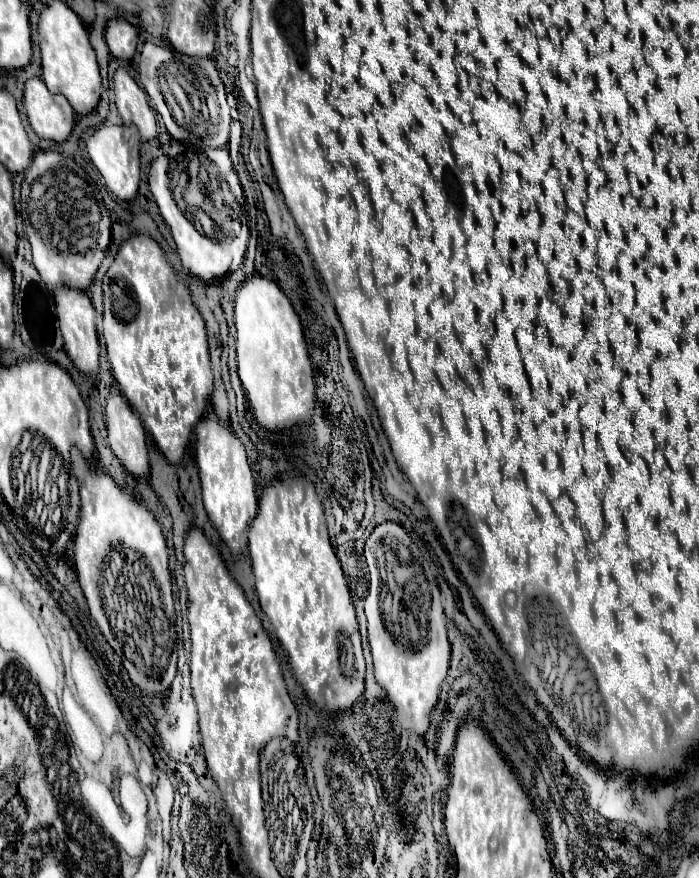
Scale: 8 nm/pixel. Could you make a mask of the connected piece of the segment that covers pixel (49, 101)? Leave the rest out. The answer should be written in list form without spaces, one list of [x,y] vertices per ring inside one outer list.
[[[41,78],[25,82],[25,110],[31,128],[43,140],[65,142],[75,126],[75,112],[61,94],[51,94]]]

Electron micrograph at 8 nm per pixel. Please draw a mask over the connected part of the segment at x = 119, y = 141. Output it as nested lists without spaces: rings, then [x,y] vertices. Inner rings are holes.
[[[101,126],[87,140],[87,154],[91,162],[101,172],[107,188],[125,202],[131,202],[139,190],[139,146],[141,140],[133,126]]]

